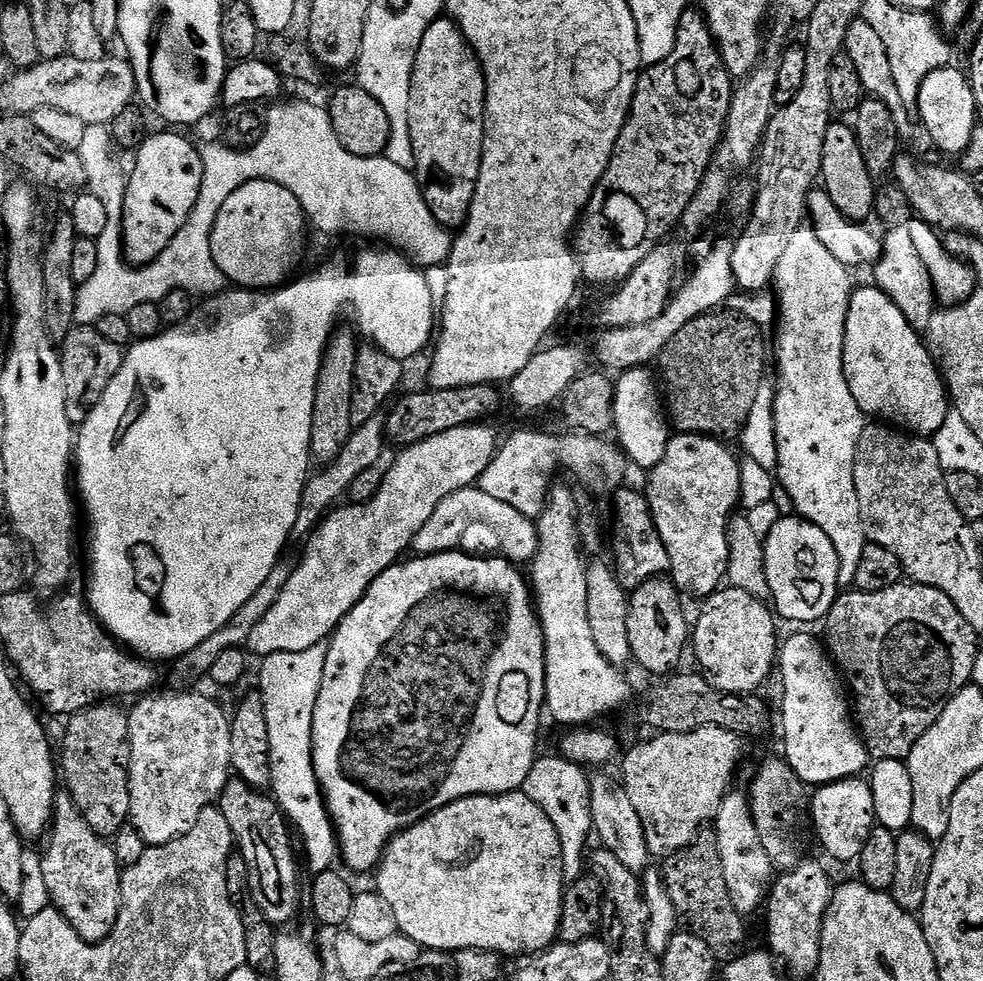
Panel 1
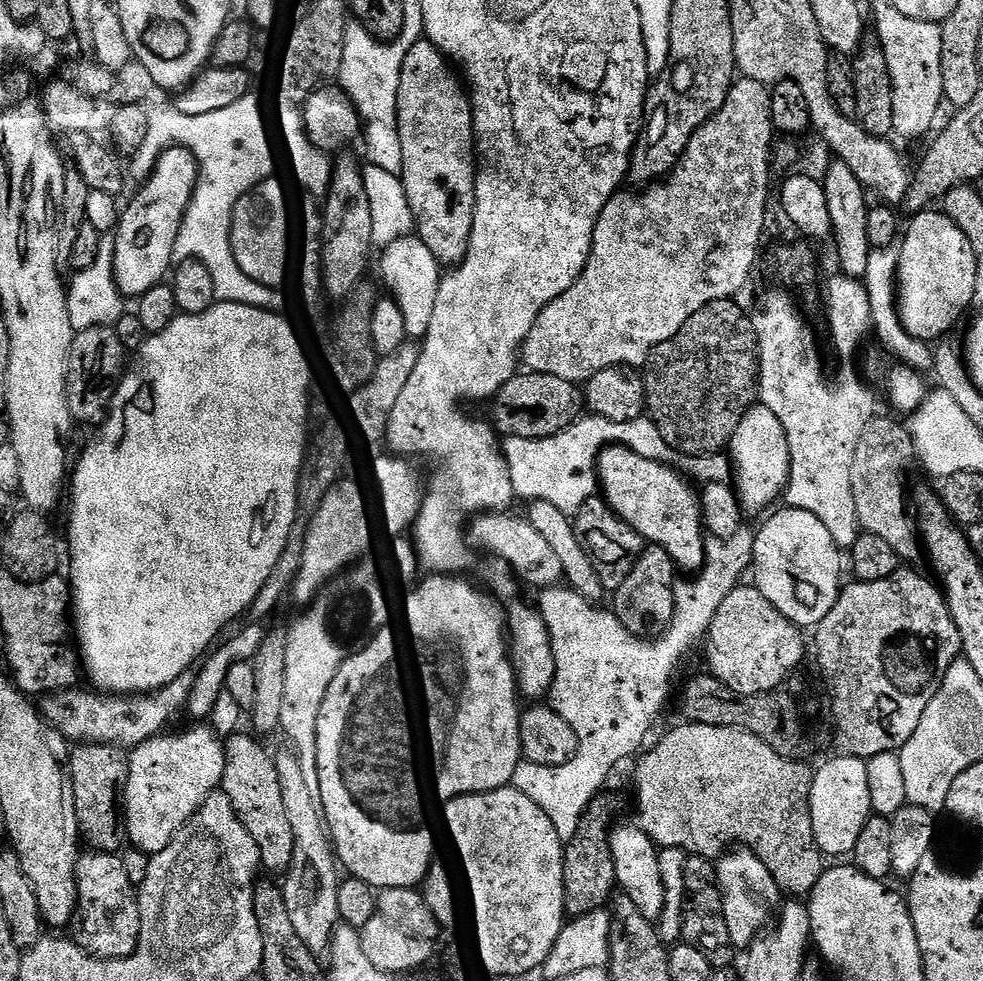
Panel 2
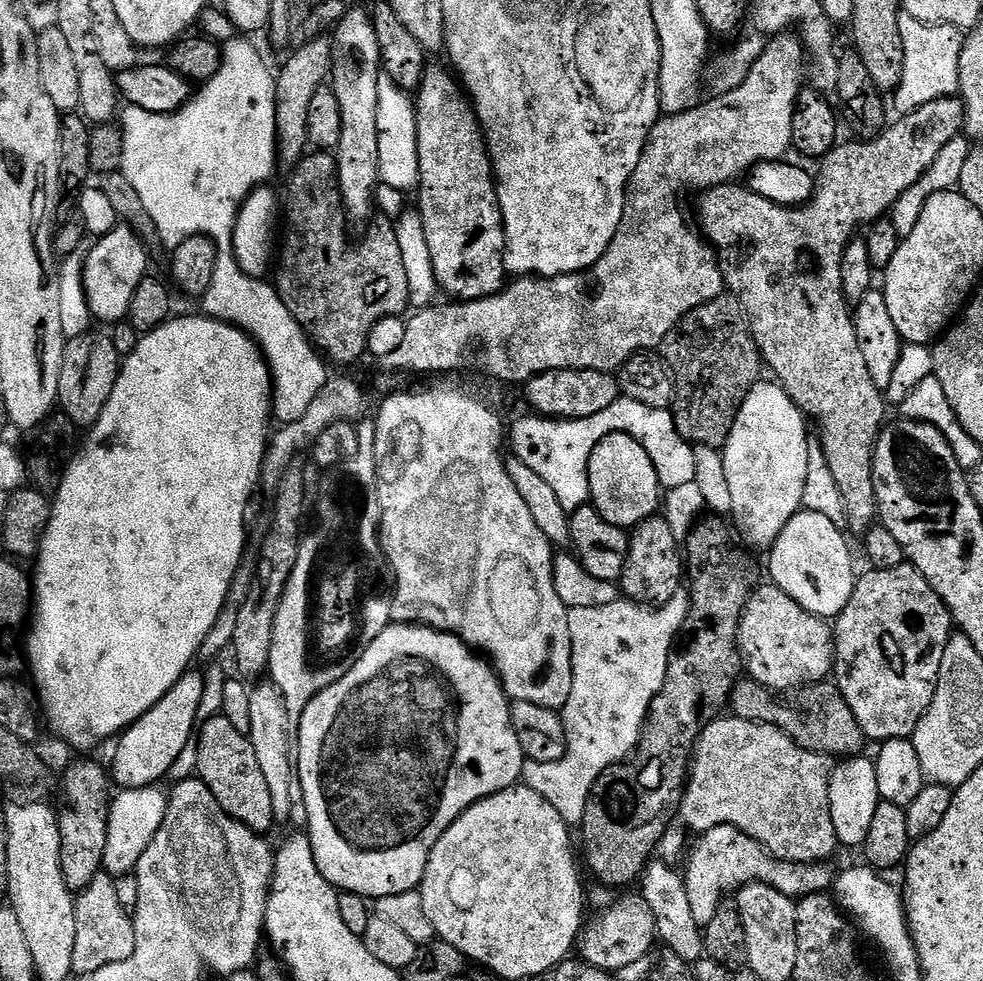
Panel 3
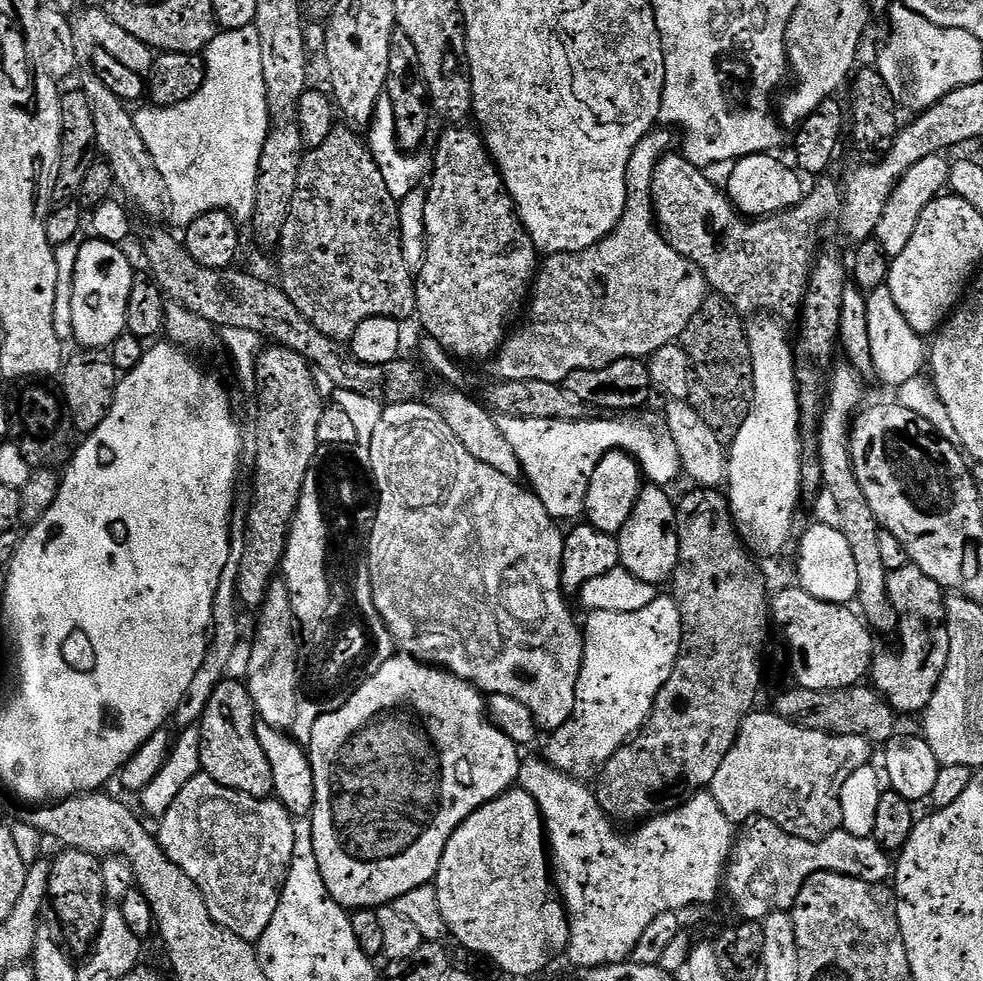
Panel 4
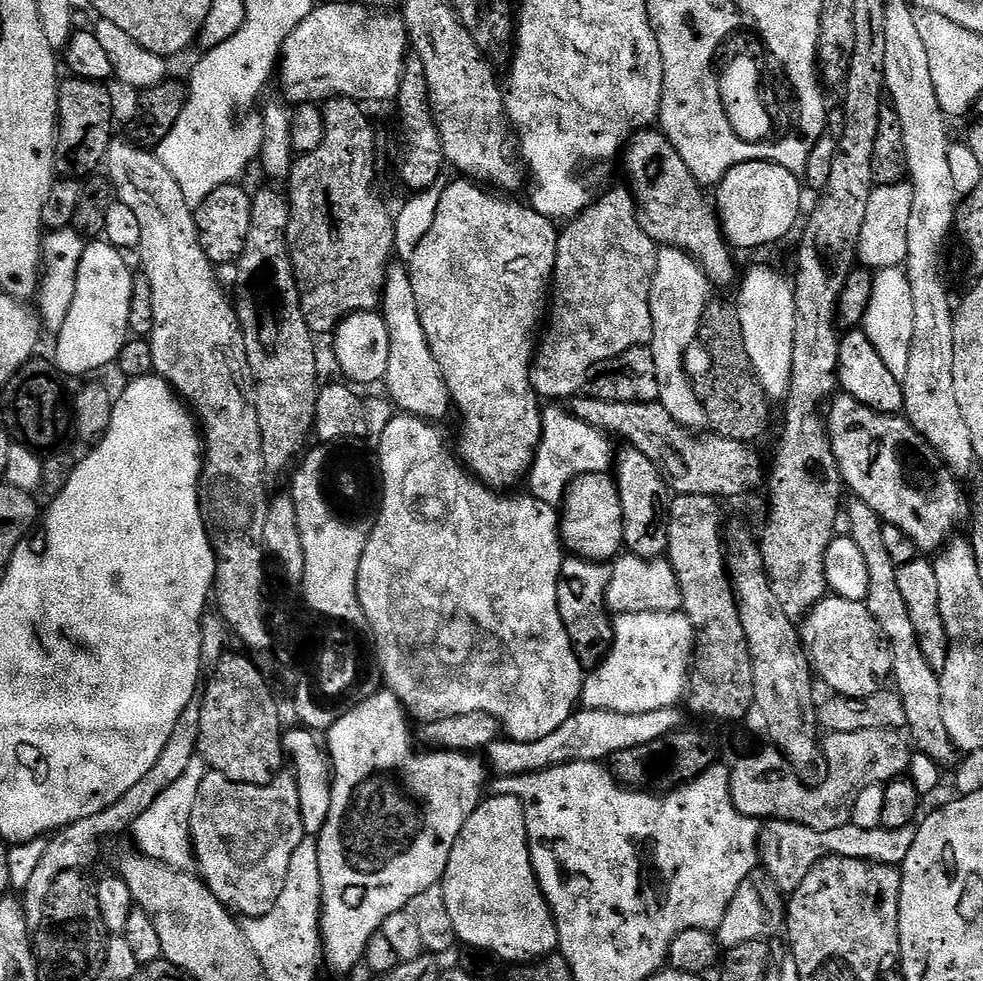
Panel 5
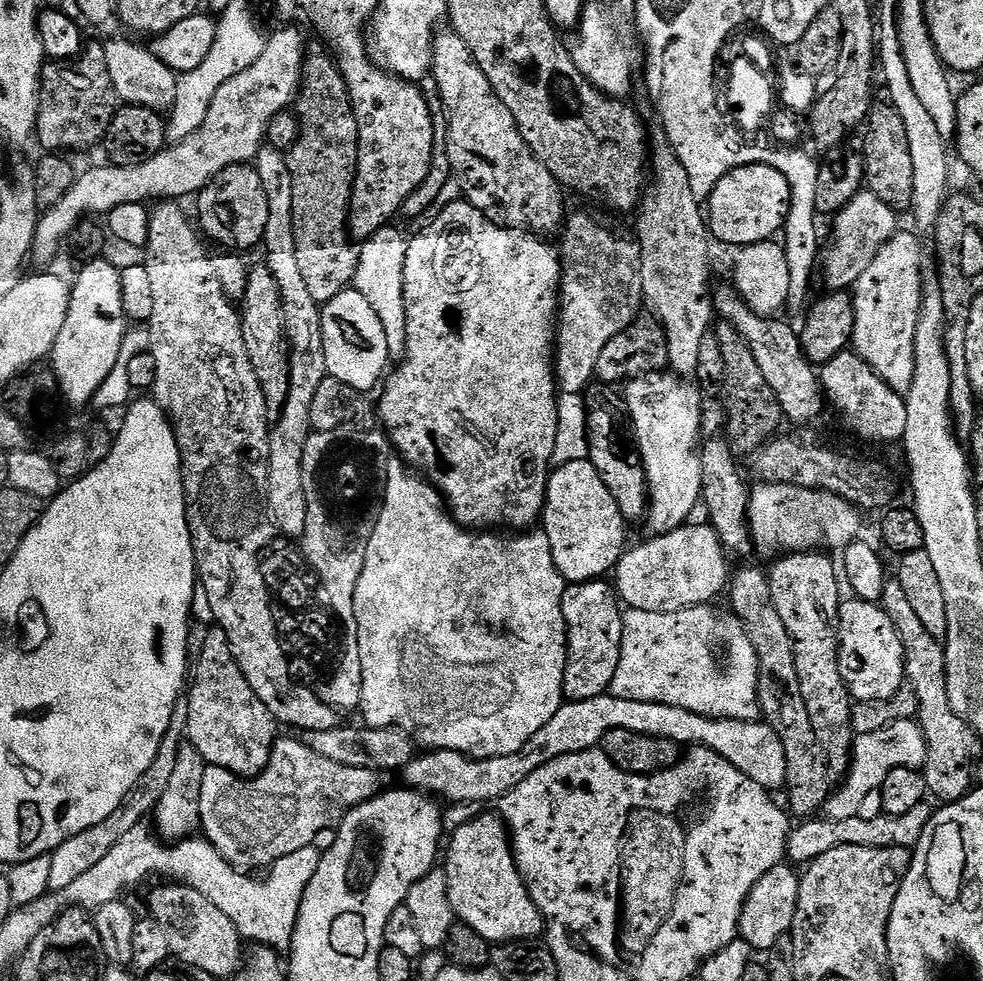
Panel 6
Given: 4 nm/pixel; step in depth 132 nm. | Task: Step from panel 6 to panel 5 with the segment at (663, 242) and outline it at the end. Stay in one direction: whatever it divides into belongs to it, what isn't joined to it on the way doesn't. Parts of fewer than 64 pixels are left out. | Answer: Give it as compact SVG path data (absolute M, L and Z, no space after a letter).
M661 247L656 254L654 278L650 282L650 314L652 338L650 347L654 354L654 367L658 370L660 387L659 404L666 406L670 418L689 430L708 428L708 415L704 401L694 394L694 386L684 365L686 350L698 339L700 323L706 306L710 303L714 286L706 278L702 266L681 248Z

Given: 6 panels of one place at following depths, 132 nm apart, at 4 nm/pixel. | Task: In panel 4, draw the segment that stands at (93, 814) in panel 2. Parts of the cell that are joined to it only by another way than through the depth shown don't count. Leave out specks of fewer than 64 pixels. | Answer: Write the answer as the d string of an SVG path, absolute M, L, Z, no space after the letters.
M69 848L61 853L57 860L51 861L52 873L48 879L47 903L50 910L52 906L52 912L60 923L59 935L67 951L73 957L84 958L96 943L106 907L102 886L102 860L101 857L86 854L77 848Z

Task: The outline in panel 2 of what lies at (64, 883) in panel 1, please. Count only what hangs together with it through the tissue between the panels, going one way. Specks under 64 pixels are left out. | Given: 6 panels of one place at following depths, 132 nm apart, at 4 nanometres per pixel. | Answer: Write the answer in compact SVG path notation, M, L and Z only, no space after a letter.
M112 854L81 855L76 861L76 914L74 942L98 960L124 960L132 955L140 937L140 915L134 885L126 878L122 862Z

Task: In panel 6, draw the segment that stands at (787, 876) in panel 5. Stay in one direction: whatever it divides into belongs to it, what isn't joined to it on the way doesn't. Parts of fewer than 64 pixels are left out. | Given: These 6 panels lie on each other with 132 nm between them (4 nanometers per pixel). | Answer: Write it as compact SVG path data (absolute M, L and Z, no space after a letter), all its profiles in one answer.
M922 803L914 806L907 814L902 815L886 815L882 813L878 818L873 820L864 820L859 816L854 818L846 818L840 820L830 820L827 818L813 818L809 821L803 821L798 824L798 828L791 834L788 844L786 843L787 859L798 866L804 866L812 863L827 850L836 849L838 845L858 845L858 846L874 846L875 848L914 848L921 840L922 832L929 824L929 820L933 814L933 807L929 803Z

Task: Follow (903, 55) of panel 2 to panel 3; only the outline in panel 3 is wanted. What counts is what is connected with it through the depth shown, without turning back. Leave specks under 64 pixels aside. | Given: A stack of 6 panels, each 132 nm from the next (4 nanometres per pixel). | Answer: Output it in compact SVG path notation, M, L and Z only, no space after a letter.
M907 14L901 15L902 46L904 47L904 69L902 82L896 87L897 113L913 112L943 96L956 96L960 91L960 55L964 45L961 29L952 28L949 24L923 24L918 18Z

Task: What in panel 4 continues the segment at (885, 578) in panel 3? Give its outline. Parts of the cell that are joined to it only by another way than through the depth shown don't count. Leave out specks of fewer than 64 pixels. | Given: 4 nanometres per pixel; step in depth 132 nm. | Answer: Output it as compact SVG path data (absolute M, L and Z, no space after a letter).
M909 562L889 572L888 597L896 611L900 652L884 652L881 656L879 653L873 659L870 684L893 712L920 714L928 707L948 661L948 625L944 622L946 592L934 578L922 574L918 566Z

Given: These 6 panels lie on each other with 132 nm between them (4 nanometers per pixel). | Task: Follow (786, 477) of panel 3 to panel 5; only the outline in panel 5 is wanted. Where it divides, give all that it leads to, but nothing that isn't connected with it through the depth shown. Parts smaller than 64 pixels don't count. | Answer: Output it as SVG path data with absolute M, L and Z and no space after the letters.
M752 268L743 273L739 281L740 297L734 300L740 321L742 322L742 338L746 342L746 354L750 354L750 362L762 390L769 401L780 402L787 397L790 378L792 377L792 359L794 358L794 284L791 279L779 276L772 268Z

